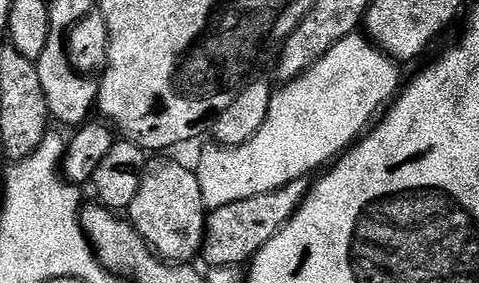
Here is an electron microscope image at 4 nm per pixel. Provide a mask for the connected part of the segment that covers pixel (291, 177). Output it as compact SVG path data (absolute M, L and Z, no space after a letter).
M366 34L337 41L303 76L272 94L265 125L252 139L236 147L210 145L200 153L197 174L203 206L213 212L221 205L276 191L338 160L368 130L381 108L394 100L401 87L399 67Z

